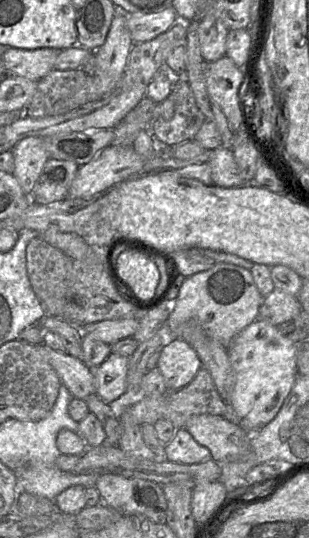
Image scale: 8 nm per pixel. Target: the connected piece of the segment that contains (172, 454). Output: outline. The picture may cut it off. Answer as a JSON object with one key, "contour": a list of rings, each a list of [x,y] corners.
{"contour":[[[179,428],[173,439],[165,446],[167,461],[181,464],[197,464],[211,458],[209,449],[200,445],[185,428]]]}

